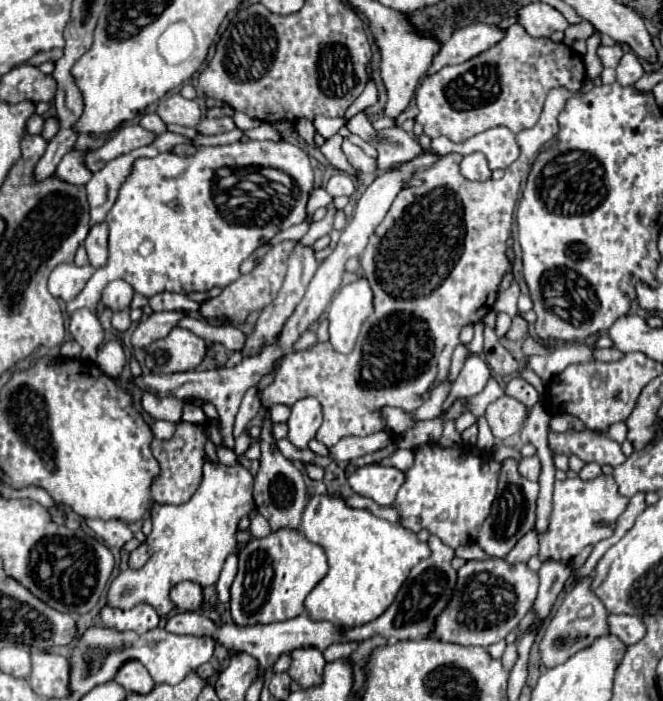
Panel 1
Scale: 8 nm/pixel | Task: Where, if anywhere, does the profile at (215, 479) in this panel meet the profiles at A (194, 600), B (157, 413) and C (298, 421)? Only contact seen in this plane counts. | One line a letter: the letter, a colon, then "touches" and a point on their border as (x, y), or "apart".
A: touches (178, 583)
B: apart
C: apart

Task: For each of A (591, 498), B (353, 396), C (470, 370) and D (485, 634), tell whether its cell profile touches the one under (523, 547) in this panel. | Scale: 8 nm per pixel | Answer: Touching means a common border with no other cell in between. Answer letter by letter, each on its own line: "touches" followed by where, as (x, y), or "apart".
A: touches (538, 543)
B: apart
C: apart
D: touches (514, 563)

